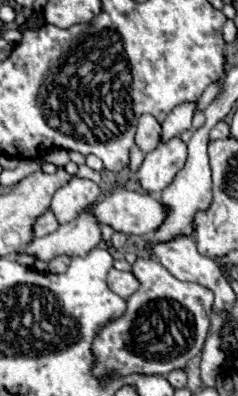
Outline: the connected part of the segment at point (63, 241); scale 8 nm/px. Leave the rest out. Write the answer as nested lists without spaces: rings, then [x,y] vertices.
[[[90,210],[80,212],[72,222],[62,224],[54,234],[34,238],[26,252],[36,254],[38,260],[50,262],[52,258],[66,254],[66,256],[86,256],[92,248],[102,242],[100,224],[96,224],[96,216]]]

